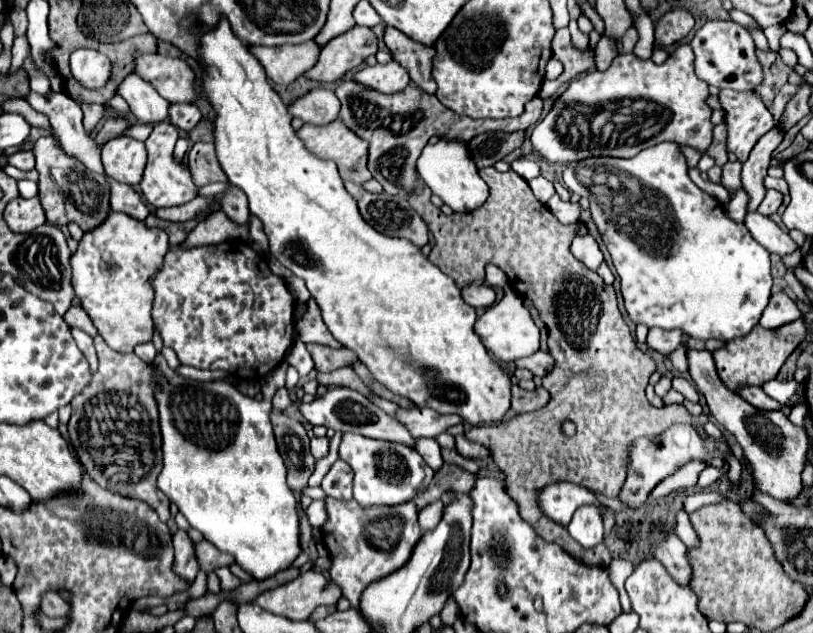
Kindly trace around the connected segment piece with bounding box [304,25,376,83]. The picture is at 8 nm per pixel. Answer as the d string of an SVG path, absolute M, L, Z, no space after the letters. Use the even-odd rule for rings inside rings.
M352 27L348 33L334 37L324 45L318 63L304 73L306 79L318 83L334 83L346 71L358 67L368 55L376 53L376 37L368 27Z

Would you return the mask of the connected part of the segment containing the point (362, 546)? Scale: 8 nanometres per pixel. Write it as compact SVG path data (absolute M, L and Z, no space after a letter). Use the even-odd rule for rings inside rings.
M324 497L324 503L328 519L322 525L322 533L324 545L332 557L330 579L340 585L342 593L348 597L352 607L358 607L360 593L368 583L400 569L408 561L422 533L418 525L416 503L406 501L404 505L394 507L374 505L372 509L360 509L356 501L336 501L330 497Z

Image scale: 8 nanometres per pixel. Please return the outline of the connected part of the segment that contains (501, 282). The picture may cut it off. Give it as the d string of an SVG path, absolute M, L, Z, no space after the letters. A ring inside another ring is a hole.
M486 265L486 283L490 287L506 287L508 277L504 275L504 271L498 271L496 265Z

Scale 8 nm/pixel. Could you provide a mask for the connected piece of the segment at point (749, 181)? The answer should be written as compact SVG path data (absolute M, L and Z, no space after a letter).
M774 127L764 137L760 137L758 143L756 143L756 147L752 149L748 161L742 167L742 189L748 195L748 205L746 205L748 213L756 211L758 205L760 205L760 201L764 199L764 193L766 193L764 177L766 177L766 171L770 167L772 151L780 145L782 135L784 133Z

